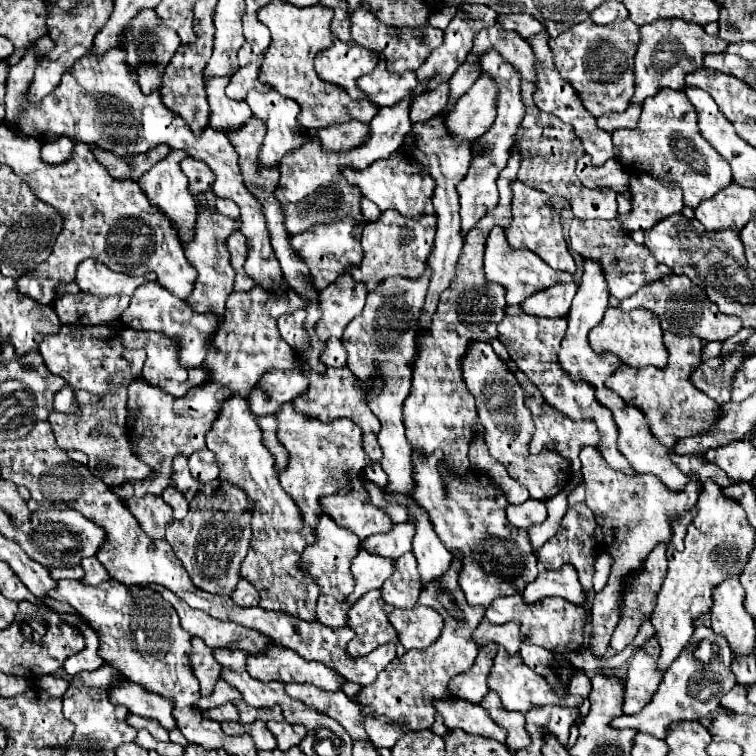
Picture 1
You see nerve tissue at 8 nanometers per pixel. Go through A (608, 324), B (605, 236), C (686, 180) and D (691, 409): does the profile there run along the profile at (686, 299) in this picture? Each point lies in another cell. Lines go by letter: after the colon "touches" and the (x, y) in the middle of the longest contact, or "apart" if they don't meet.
A: touches (647, 310)
B: touches (645, 285)
C: apart
D: touches (682, 336)

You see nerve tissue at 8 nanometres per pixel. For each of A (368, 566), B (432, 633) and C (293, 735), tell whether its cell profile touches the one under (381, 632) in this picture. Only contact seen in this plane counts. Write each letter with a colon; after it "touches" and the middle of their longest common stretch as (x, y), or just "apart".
A: touches (365, 593)
B: touches (392, 624)
C: apart

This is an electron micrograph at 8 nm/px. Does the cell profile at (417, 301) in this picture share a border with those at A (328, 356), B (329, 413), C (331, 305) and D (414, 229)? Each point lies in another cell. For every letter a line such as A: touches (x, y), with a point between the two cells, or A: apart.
A: touches (345, 350)
B: touches (379, 431)
C: touches (357, 315)
D: touches (408, 277)

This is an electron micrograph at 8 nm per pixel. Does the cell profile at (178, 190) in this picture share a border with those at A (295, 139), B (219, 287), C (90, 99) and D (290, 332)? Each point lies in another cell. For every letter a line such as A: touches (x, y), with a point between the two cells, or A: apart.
A: apart
B: touches (193, 224)
C: touches (181, 149)
D: apart

